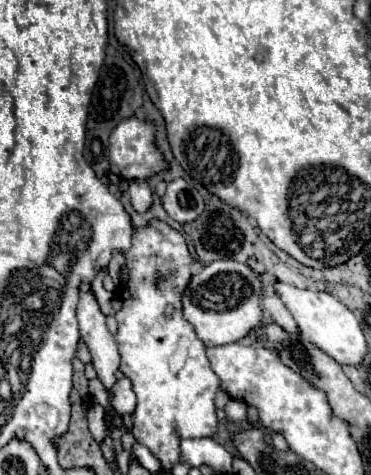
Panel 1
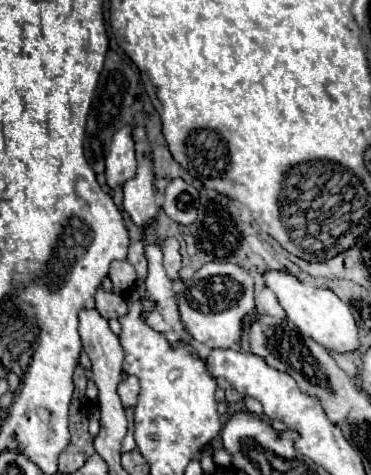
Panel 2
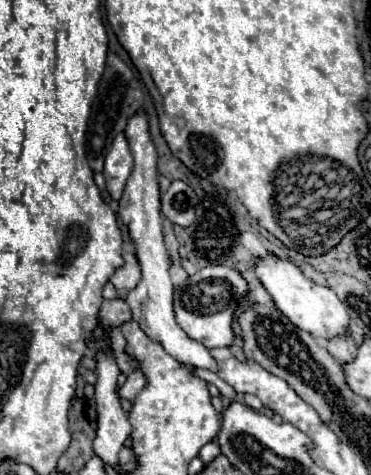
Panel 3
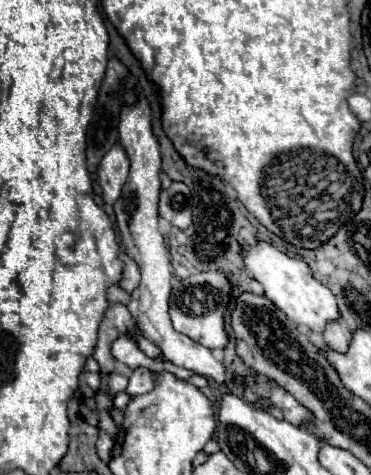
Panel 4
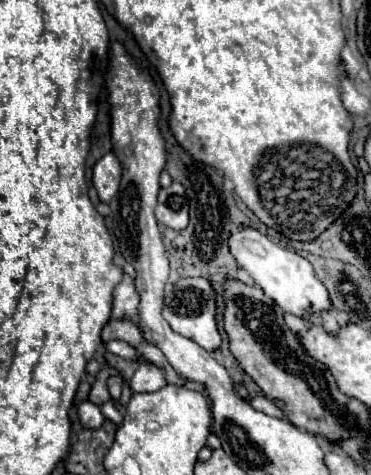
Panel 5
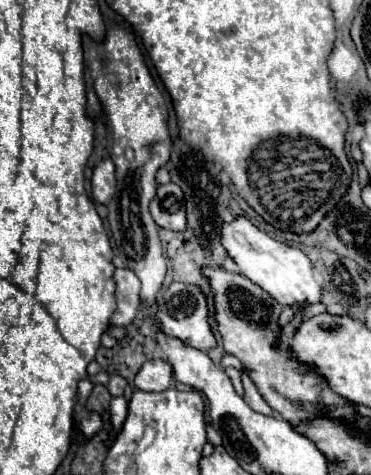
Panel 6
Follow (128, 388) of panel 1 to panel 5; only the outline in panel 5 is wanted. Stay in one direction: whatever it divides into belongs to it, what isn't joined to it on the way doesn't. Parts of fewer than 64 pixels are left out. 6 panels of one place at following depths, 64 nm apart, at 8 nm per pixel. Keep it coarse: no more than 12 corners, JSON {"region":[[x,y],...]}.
{"region":[[142,362],[130,380],[134,392],[156,392],[166,384],[164,370]]}

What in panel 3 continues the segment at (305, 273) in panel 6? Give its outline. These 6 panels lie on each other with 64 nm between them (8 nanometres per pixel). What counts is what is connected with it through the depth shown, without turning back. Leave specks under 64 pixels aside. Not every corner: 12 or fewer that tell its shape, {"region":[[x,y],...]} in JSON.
{"region":[[276,254],[254,272],[306,346],[348,330],[344,304]]}

